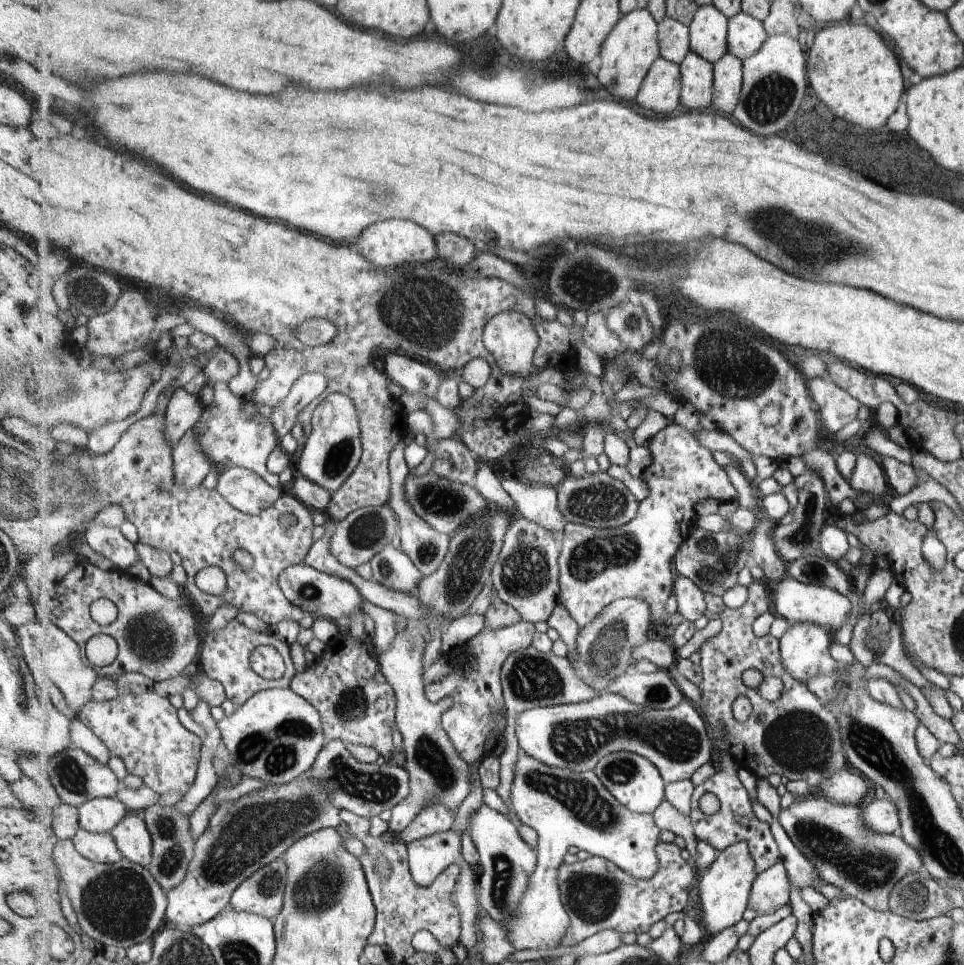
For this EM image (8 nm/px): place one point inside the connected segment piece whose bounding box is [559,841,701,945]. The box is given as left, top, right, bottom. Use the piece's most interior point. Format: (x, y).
(598, 895)

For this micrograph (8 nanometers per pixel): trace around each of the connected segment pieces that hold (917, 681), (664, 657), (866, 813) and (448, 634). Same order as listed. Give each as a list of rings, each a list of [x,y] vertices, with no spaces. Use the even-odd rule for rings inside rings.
[[[892,617],[890,618],[887,634],[889,636],[889,644],[883,654],[877,657],[879,663],[893,669],[903,679],[916,686],[920,693],[924,695],[923,690],[932,686],[932,684],[922,677],[905,655],[899,626],[893,622]]]
[[[650,639],[633,647],[631,654],[631,666],[635,666],[638,661],[644,659],[655,664],[658,669],[668,671],[672,665],[676,665],[676,660],[679,658],[676,654],[676,648],[670,640]]]
[[[886,797],[875,800],[866,807],[863,807],[863,826],[877,832],[877,834],[898,833],[899,821],[897,809],[894,804]]]
[[[469,614],[449,623],[442,640],[442,653],[451,653],[459,647],[466,646],[485,628],[485,615]]]

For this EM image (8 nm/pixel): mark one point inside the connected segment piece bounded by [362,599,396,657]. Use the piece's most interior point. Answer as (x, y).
(385, 621)

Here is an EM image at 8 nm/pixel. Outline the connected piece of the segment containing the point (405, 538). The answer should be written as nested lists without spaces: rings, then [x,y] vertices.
[[[404,441],[398,442],[394,448],[394,452],[391,453],[390,473],[393,486],[389,504],[400,518],[399,536],[401,537],[401,549],[410,556],[415,566],[423,572],[423,576],[429,577],[437,573],[437,570],[440,570],[442,563],[445,561],[450,548],[451,536],[439,532],[437,529],[433,529],[433,526],[413,510],[413,507],[405,498],[403,494],[403,483],[411,471],[409,466],[407,466],[407,462],[405,462],[405,446],[407,444]]]

